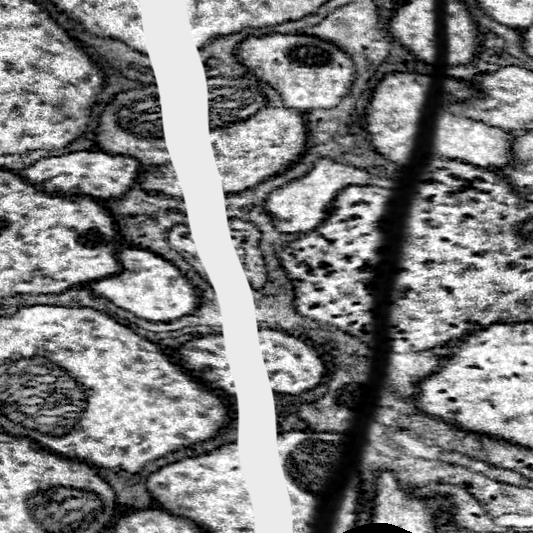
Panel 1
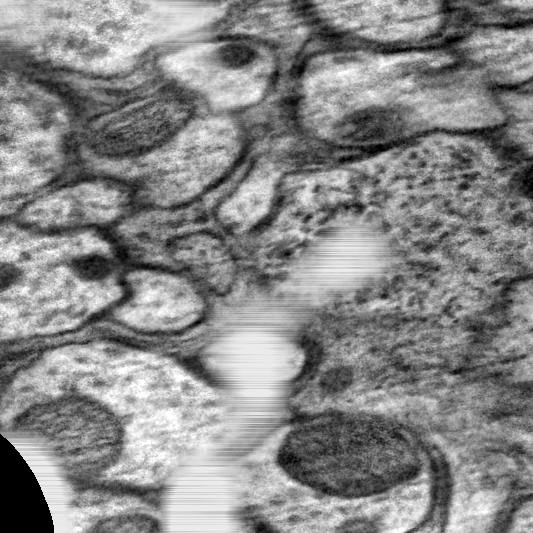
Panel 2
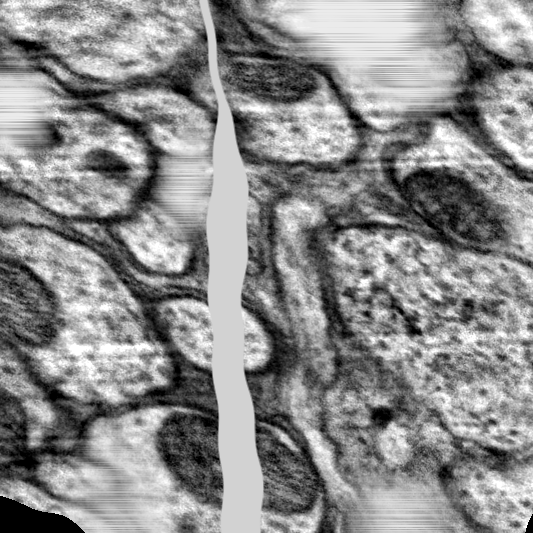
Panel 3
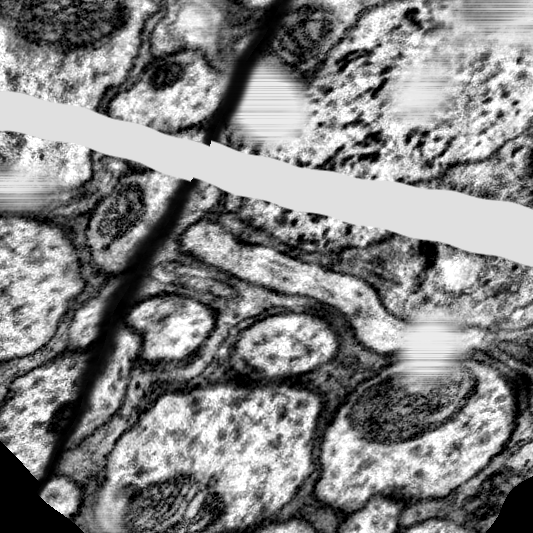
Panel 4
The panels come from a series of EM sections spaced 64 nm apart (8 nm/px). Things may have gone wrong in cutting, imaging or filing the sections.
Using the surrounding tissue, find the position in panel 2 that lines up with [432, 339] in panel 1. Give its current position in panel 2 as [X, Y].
[465, 307]

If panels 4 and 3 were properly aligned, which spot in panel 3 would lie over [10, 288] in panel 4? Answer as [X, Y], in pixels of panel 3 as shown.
[138, 18]

